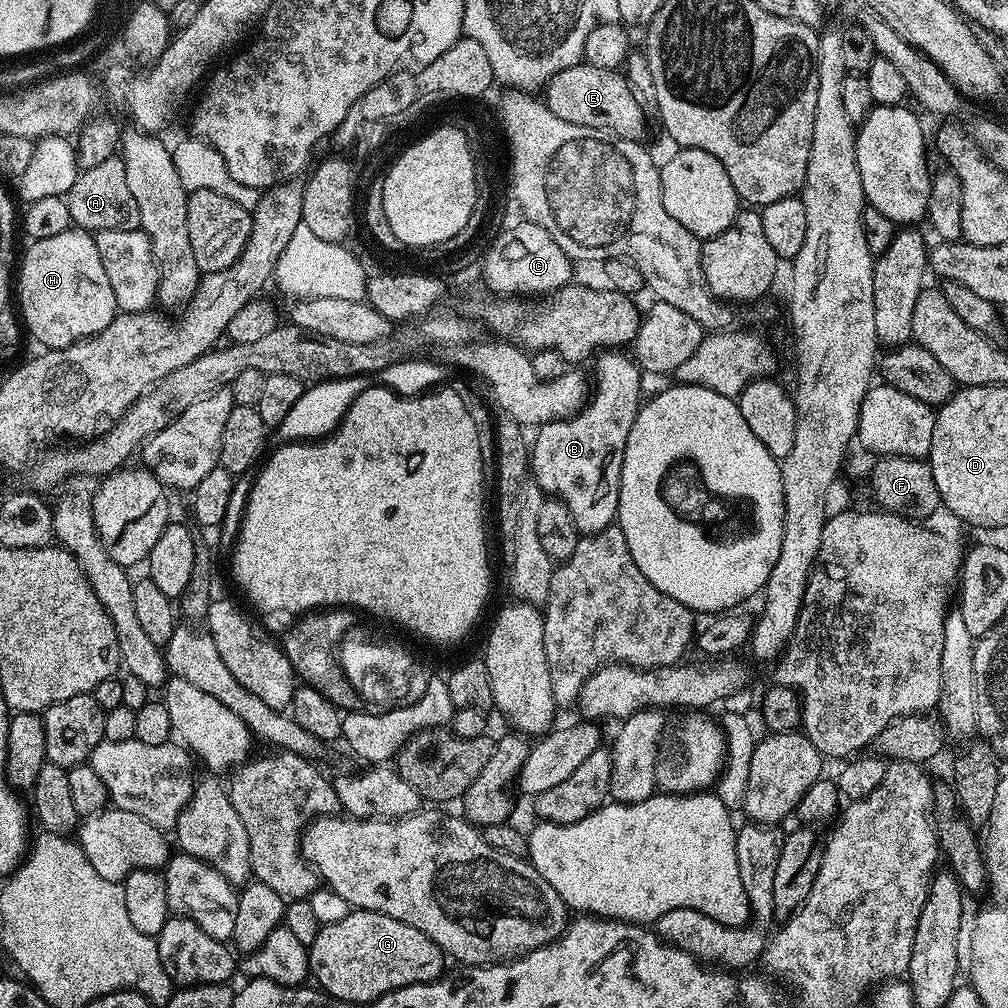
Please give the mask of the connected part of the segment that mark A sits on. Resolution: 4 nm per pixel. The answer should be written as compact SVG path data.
M119 155L106 158L106 162L98 166L83 169L77 175L74 186L70 186L66 199L73 225L85 232L95 234L102 230L130 230L139 225L138 206L134 202L134 194L130 194L130 186L126 186L124 161Z

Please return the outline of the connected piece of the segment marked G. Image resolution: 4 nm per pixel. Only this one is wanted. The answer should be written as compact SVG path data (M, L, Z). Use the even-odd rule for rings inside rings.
M350 910L342 922L323 925L318 938L308 945L311 979L316 979L329 996L345 1000L349 1006L366 1006L387 992L441 979L446 972L444 960L446 953L422 930L370 910Z

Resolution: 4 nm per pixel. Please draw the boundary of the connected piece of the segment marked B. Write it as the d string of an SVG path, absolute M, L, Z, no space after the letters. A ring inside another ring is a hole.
M605 350L595 357L596 376L594 372L594 387L590 392L590 399L584 405L581 412L575 416L569 416L566 420L555 420L549 424L539 425L540 432L530 444L530 474L534 482L539 485L541 492L552 498L559 498L562 503L567 505L568 509L574 514L574 522L578 526L578 530L582 534L591 534L600 532L603 528L613 527L616 520L616 511L618 510L618 502L620 501L620 471L622 470L622 462L624 461L624 451L626 450L626 442L630 434L630 426L634 426L634 418L640 413L640 405L642 403L642 395L640 396L640 376L642 377L642 369L635 359L627 351L624 350Z

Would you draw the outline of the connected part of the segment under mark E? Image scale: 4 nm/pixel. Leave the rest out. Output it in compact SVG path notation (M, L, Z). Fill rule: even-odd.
M581 62L554 74L543 92L542 99L549 110L566 122L574 122L574 126L601 128L603 132L635 141L639 141L640 135L648 128L644 121L644 108L640 105L641 97L629 84L623 71Z

